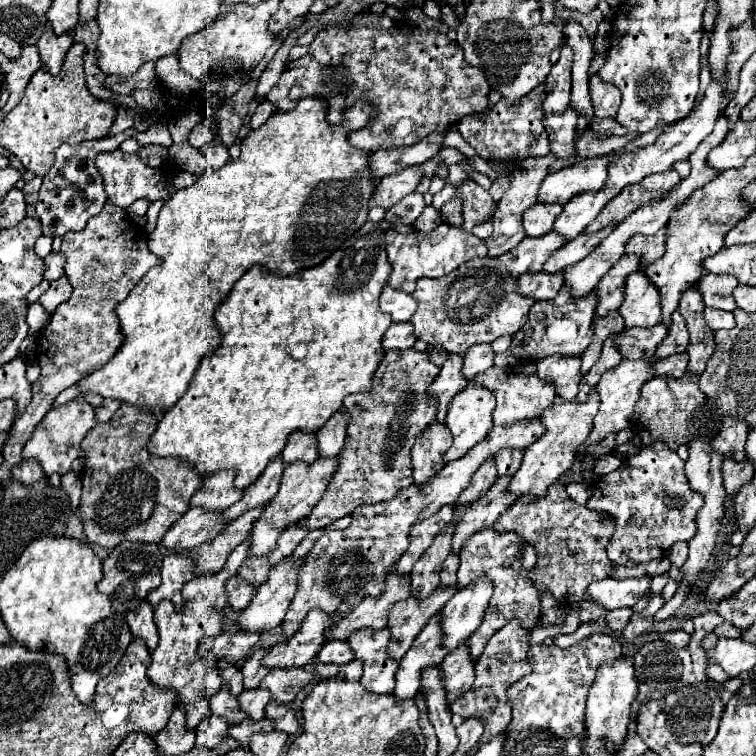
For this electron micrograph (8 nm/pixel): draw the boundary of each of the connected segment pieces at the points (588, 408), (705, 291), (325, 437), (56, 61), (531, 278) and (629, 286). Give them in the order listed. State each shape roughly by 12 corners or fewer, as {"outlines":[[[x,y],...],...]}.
{"outlines":[[[562,401],[540,415],[546,433],[524,449],[506,491],[544,491],[576,459],[598,403]],[[708,273],[698,281],[706,307],[734,311],[738,281]],[[338,411],[316,433],[318,457],[336,457],[346,437]],[[48,29],[38,39],[40,59],[52,75],[74,43],[74,31],[54,35]],[[534,273],[518,279],[520,295],[554,299],[562,273]],[[642,271],[626,279],[626,329],[660,323],[660,295]]]}

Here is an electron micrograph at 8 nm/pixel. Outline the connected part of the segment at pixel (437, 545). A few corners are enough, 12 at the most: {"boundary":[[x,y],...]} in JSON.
{"boundary":[[454,521],[432,541],[410,573],[412,597],[426,599],[450,555]]}

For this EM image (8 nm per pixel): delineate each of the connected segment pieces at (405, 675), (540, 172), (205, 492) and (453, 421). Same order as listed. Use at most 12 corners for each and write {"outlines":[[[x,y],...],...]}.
{"outlines":[[[440,615],[418,633],[396,671],[396,701],[412,699],[422,671],[440,665]],[[556,157],[526,159],[498,201],[488,257],[500,257],[524,237],[522,213],[536,203]],[[234,471],[208,475],[190,507],[224,511],[242,491]],[[468,383],[448,405],[454,443],[444,461],[460,459],[494,427],[496,397]]]}

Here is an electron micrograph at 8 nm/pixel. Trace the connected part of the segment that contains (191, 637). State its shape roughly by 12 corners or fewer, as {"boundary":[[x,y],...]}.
{"boundary":[[204,599],[154,611],[160,641],[148,679],[176,691],[188,729],[210,713],[216,669],[196,655],[222,633]]}

